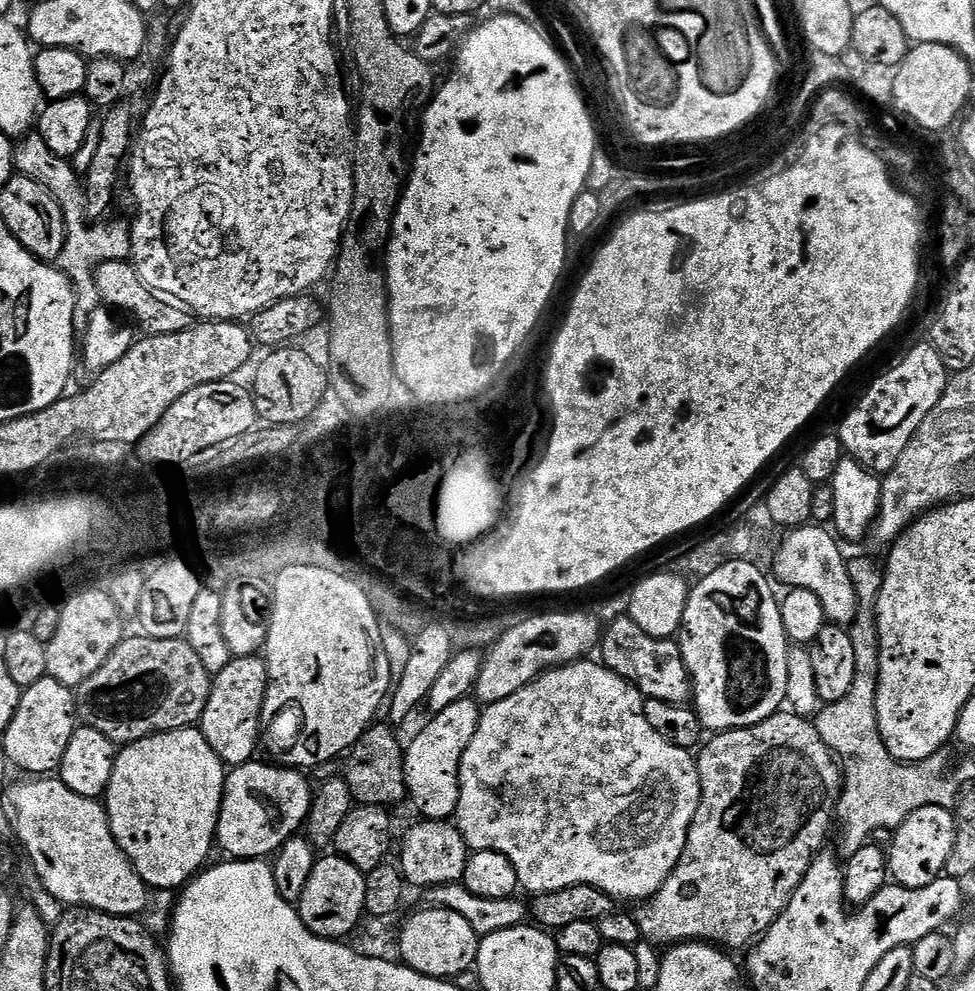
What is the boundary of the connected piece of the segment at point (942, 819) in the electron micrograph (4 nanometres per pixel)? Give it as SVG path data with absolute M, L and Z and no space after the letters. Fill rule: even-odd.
M922 806L922 810L914 810L906 822L902 822L891 833L892 845L887 845L888 870L891 879L903 888L921 888L930 886L930 882L940 879L945 875L948 859L956 845L956 817L953 809L942 806Z

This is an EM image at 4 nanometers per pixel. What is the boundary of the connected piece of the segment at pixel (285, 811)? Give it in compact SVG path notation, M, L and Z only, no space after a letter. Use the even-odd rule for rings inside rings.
M275 763L235 765L227 773L224 785L224 801L220 807L220 817L216 827L216 844L224 847L229 852L229 857L237 860L259 860L271 857L280 851L280 847L297 835L305 827L308 811L312 809L314 797L313 785L308 785L308 780L303 771L287 766L277 766Z

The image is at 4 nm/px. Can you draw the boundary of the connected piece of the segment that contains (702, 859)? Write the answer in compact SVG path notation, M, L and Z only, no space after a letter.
M781 710L754 726L735 728L711 739L696 756L700 801L686 850L670 878L634 912L641 937L653 946L711 942L724 950L747 949L786 910L812 860L827 845L828 831L834 828L842 773L811 719Z

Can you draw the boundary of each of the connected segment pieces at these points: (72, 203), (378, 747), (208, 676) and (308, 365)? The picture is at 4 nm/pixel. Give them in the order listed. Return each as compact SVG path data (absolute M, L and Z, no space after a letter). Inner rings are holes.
M29 134L19 141L16 148L16 167L15 171L26 178L34 178L42 186L50 190L50 194L58 202L58 206L64 211L64 221L68 227L68 237L64 243L64 249L58 261L59 267L66 273L69 280L72 281L77 297L95 301L97 299L96 278L94 270L102 262L114 262L115 260L128 260L132 254L132 230L131 227L122 221L116 220L113 224L109 222L89 222L86 219L86 205L84 203L84 184L82 183L81 173L76 172L71 159L54 154L50 146L39 134Z
M373 723L343 761L345 764L342 778L350 786L352 799L357 805L373 804L379 808L391 809L392 804L405 803L408 795L408 783L404 773L406 748L391 730L393 731L387 723Z
M129 635L120 643L112 657L90 679L78 686L78 716L87 727L106 734L113 744L133 744L159 732L199 725L211 696L213 673L206 670L202 658L188 645L187 639L154 638Z
M285 346L269 351L256 372L253 387L257 415L265 423L275 427L297 425L312 420L332 384L330 374L328 376L321 364L296 347L298 346Z

